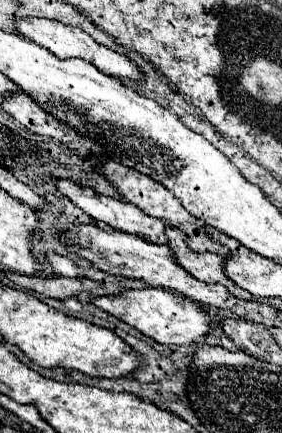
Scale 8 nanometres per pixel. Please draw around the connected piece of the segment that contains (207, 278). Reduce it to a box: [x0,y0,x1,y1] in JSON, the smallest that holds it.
[167,227,253,301]

